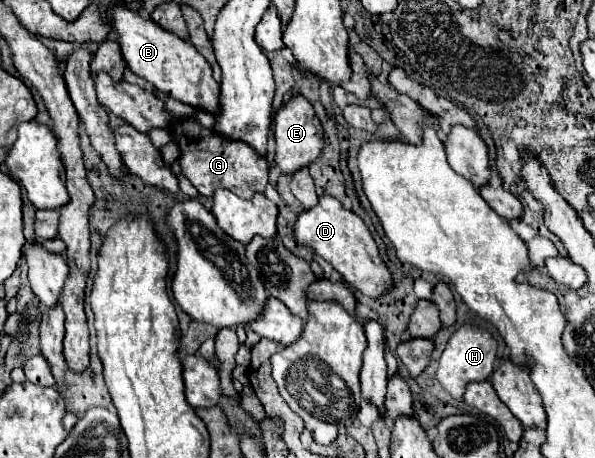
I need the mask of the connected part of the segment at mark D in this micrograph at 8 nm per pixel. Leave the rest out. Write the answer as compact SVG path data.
M329 195L319 197L319 203L307 211L301 211L293 225L295 239L299 245L313 249L321 255L333 269L345 279L347 285L359 289L367 297L379 297L387 287L391 287L391 273L379 257L377 245L365 227L365 223L353 213L341 207L341 203Z

